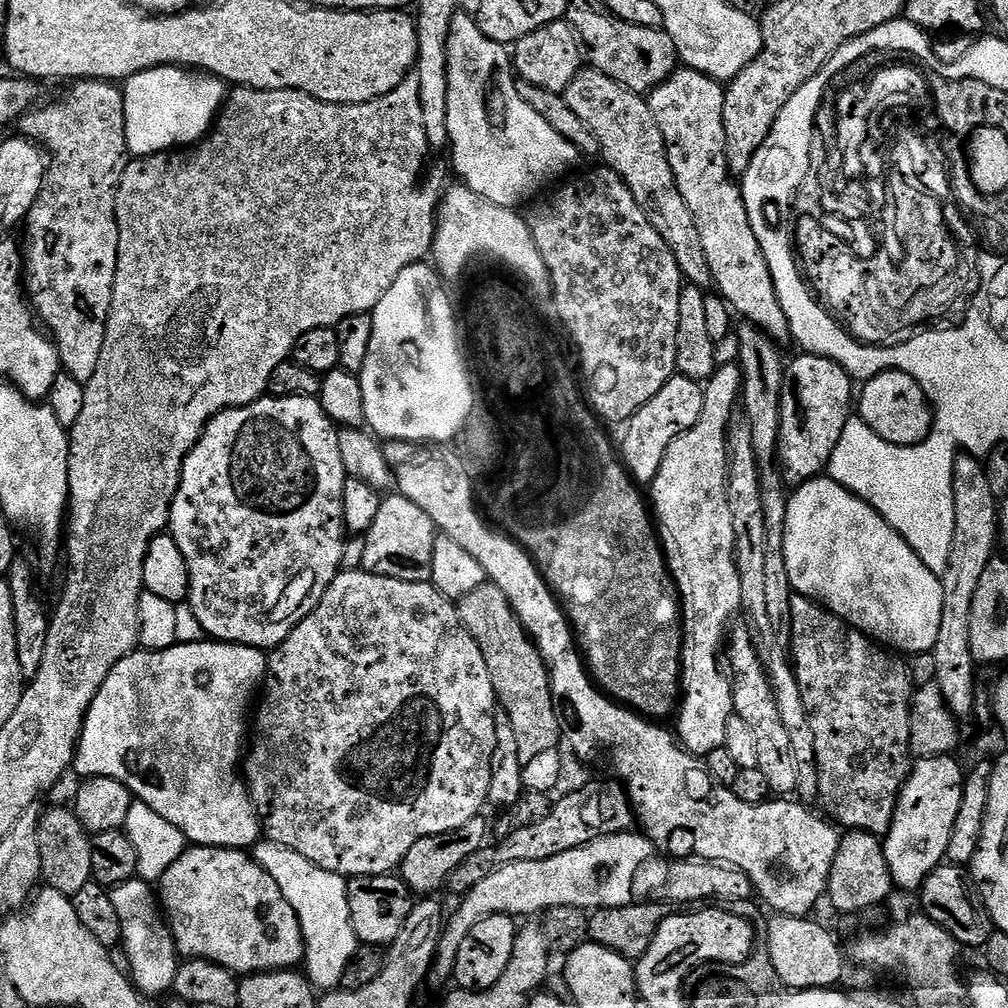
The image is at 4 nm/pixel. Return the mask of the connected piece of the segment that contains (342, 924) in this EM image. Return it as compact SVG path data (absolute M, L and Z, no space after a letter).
M267 838L255 845L254 859L268 871L274 882L278 882L278 890L282 890L286 902L290 902L294 910L304 939L302 968L308 981L317 990L339 989L342 974L346 974L346 962L354 958L358 947L356 931L350 922L348 880L330 870L322 870L322 866L310 862L310 858L302 858L302 854L273 844Z

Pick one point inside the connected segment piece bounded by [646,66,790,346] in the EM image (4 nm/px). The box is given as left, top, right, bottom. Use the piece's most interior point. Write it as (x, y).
(688, 106)

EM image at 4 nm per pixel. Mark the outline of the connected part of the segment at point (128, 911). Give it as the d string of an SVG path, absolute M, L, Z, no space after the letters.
M139 878L127 880L111 889L110 895L114 910L118 910L118 922L122 922L122 952L128 955L132 983L148 998L167 993L176 977L178 953L153 885Z

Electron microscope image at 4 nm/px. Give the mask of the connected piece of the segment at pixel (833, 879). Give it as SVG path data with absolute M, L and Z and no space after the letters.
M845 831L840 837L838 854L834 854L834 866L828 879L827 899L840 912L868 912L876 908L894 892L890 866L886 866L886 854L881 837L869 832Z

